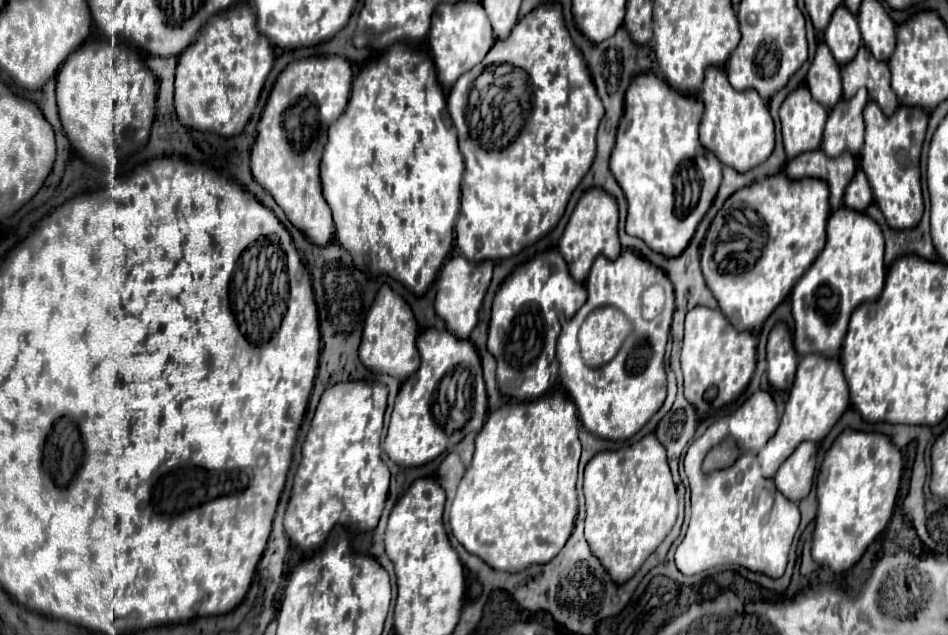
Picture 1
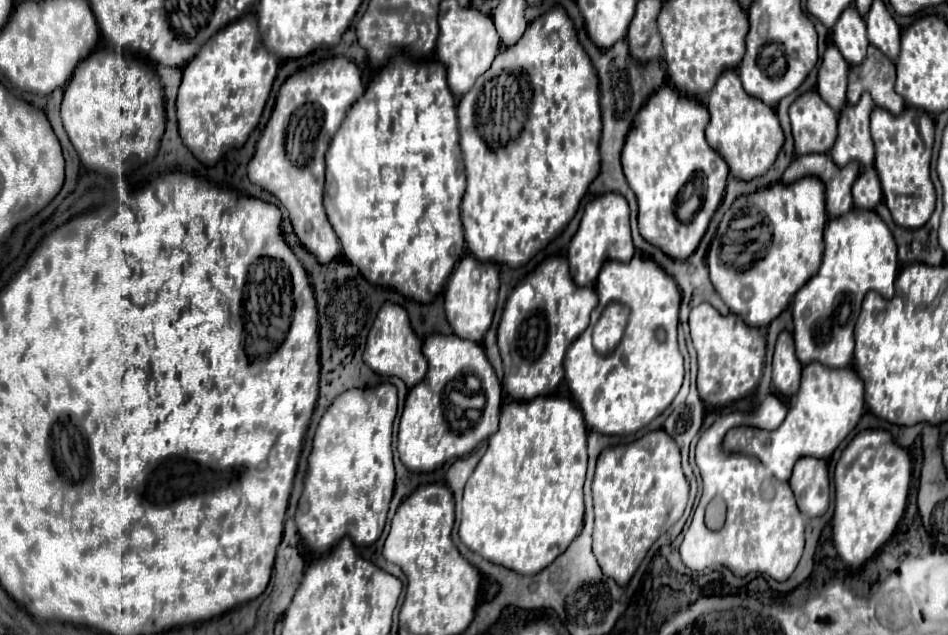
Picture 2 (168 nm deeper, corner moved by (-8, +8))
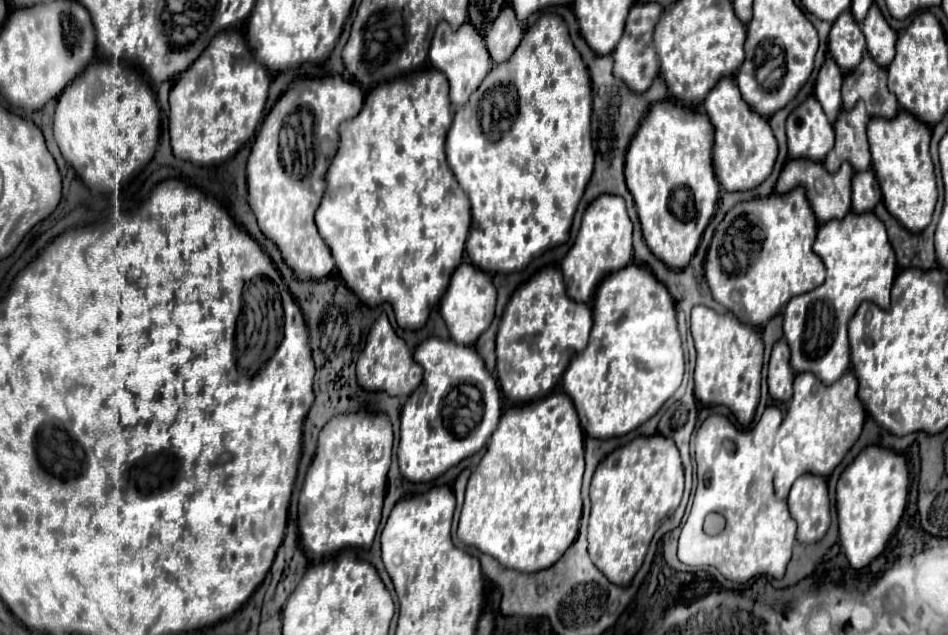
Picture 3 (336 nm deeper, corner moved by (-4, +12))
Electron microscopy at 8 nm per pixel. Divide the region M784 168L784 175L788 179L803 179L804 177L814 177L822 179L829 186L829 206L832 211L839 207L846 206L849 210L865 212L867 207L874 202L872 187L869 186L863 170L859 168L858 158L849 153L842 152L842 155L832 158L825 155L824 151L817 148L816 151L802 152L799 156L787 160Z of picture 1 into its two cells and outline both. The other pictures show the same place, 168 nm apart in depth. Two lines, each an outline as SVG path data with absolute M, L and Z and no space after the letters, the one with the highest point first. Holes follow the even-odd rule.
M820 148L816 151L802 152L801 155L787 160L786 164L784 175L788 179L814 177L827 183L830 194L829 206L832 211L844 206L846 187L859 168L858 158L849 151L844 151L842 155L832 158L825 155Z
M858 168L844 193L844 206L852 211L865 212L874 202L872 187L869 186L863 170Z

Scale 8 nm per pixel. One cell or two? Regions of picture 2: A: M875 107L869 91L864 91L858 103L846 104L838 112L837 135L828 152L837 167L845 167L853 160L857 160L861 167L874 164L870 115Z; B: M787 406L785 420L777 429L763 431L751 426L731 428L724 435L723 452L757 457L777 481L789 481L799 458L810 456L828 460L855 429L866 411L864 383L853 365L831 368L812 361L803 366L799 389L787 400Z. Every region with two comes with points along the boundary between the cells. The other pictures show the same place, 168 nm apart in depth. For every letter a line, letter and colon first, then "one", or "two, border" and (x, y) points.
A: one
B: one

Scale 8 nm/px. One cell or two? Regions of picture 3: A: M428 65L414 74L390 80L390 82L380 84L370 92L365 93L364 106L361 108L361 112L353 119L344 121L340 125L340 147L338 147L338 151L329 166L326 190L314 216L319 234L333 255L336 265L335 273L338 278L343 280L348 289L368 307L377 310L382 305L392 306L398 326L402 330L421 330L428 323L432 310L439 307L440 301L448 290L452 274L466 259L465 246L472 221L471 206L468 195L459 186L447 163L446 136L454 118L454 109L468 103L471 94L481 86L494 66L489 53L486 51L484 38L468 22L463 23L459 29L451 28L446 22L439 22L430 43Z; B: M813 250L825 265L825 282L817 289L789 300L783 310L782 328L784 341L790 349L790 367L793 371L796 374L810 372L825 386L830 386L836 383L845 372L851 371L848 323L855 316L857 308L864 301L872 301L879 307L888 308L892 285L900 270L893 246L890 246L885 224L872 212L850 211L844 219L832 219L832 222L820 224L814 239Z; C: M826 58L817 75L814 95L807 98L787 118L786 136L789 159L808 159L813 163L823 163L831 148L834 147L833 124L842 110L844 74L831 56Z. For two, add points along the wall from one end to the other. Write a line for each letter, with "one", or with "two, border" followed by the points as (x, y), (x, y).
A: two, border (428, 66), (439, 70), (445, 76), (449, 87), (448, 99), (453, 109)
B: one
C: two, border (813, 95), (821, 105), (826, 118), (832, 124)

